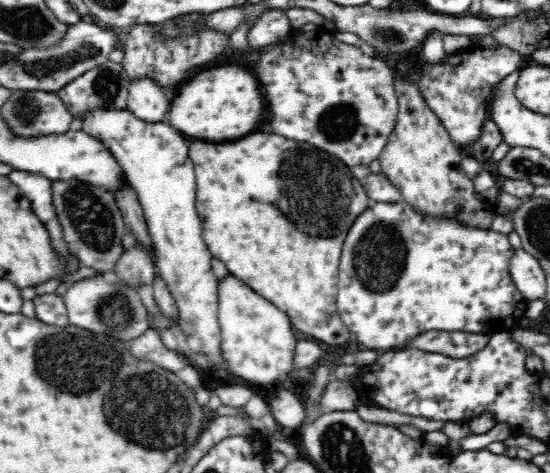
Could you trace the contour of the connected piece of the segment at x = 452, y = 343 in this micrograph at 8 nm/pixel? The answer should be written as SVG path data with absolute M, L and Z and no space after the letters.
M429 331L408 341L407 348L437 352L451 358L468 358L484 350L491 338L482 333Z

